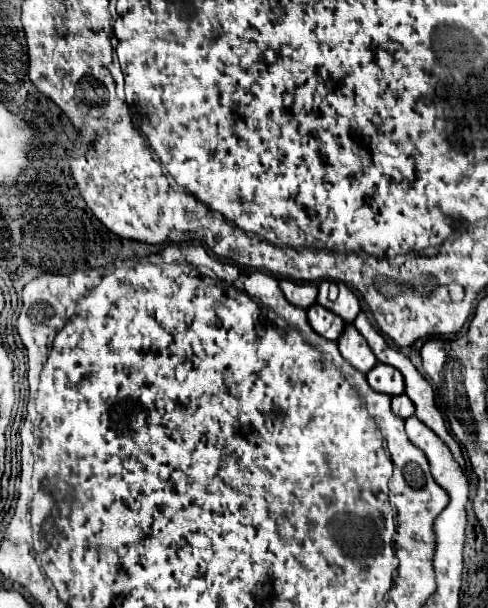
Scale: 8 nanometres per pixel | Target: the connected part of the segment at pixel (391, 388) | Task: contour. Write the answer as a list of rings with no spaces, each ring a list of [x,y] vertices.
[[[377,363],[369,373],[367,373],[367,381],[371,385],[371,389],[385,393],[385,395],[403,395],[405,391],[405,383],[403,383],[403,375],[399,375],[399,371],[395,371],[395,367],[391,365],[383,365]]]

